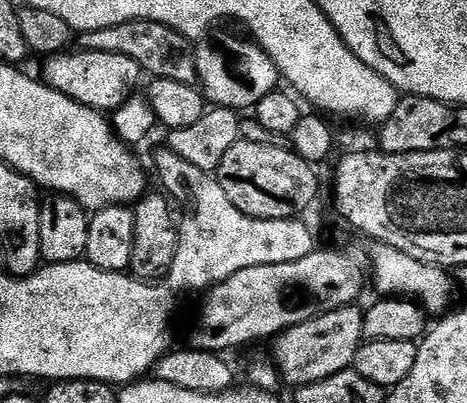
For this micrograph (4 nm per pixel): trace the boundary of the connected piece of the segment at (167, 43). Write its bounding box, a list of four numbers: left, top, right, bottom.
[78,19,193,83]

